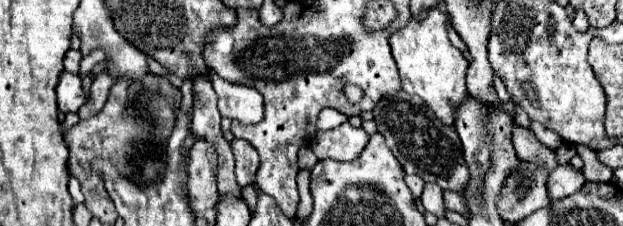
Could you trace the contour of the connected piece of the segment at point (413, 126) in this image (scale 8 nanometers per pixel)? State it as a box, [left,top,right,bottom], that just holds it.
[374,90,468,192]

